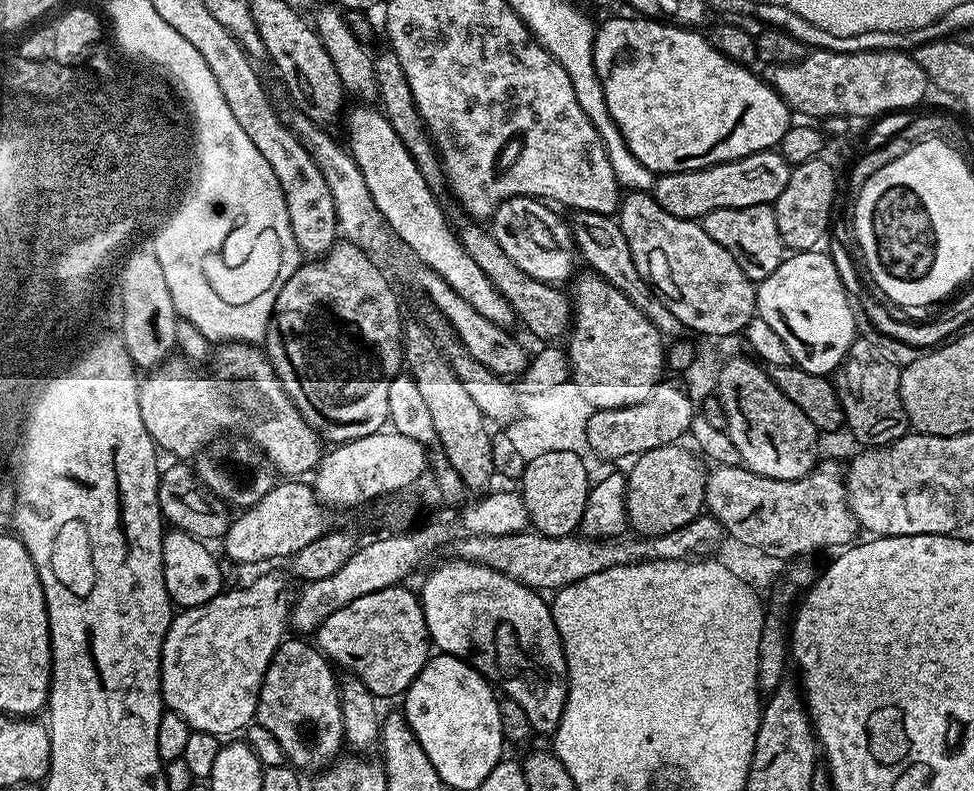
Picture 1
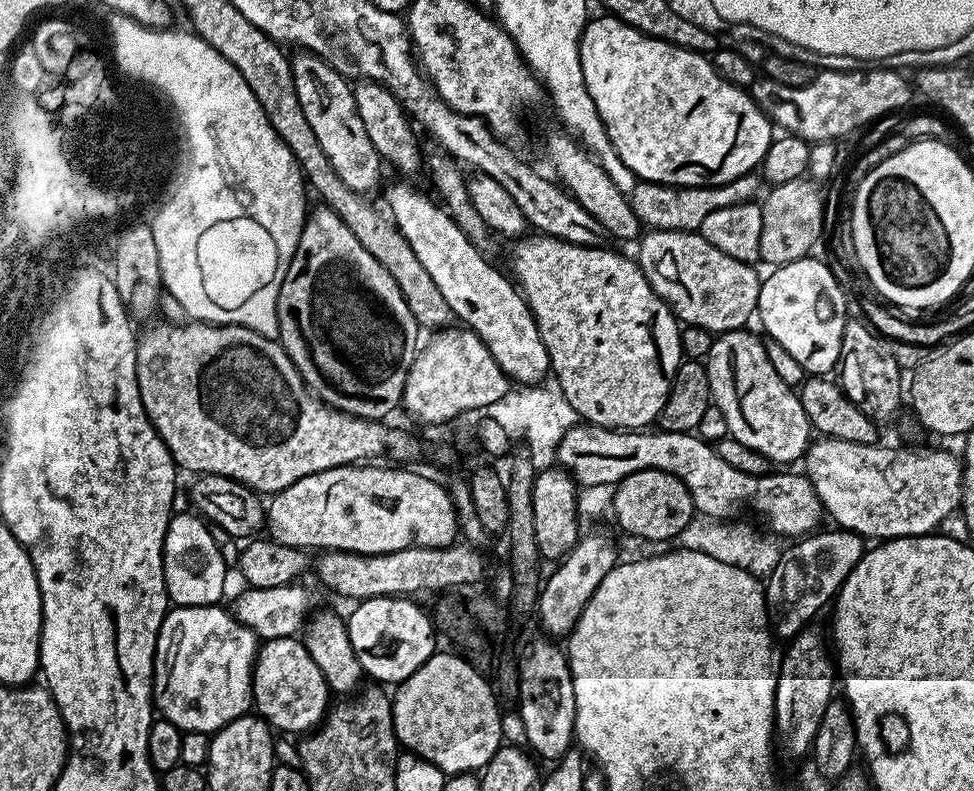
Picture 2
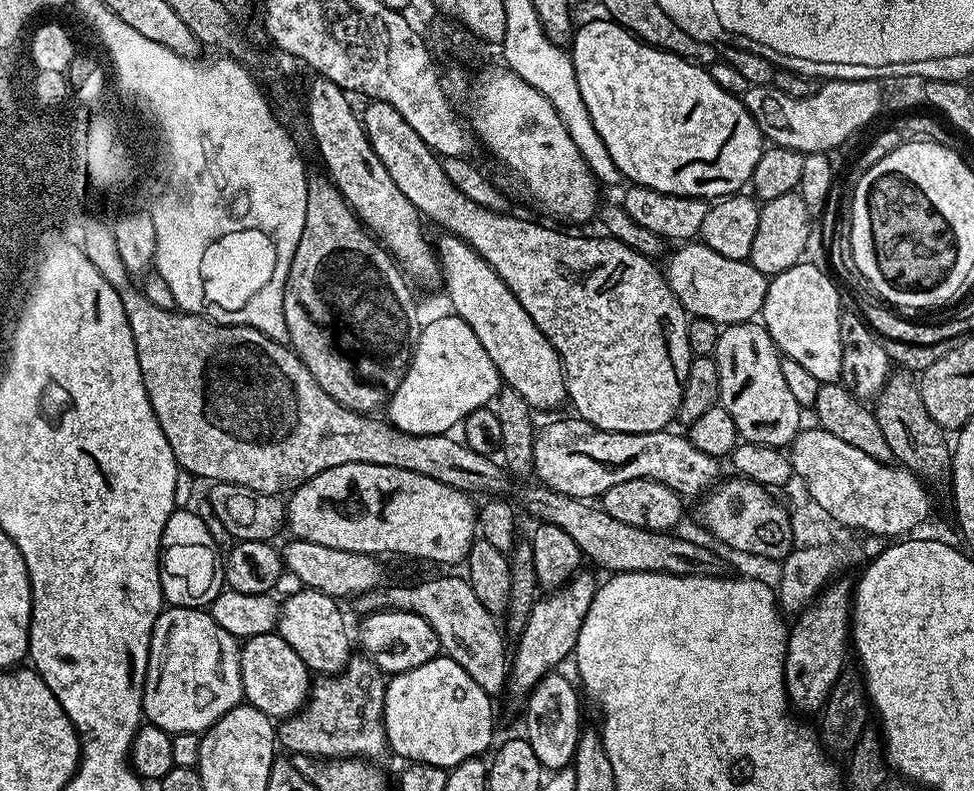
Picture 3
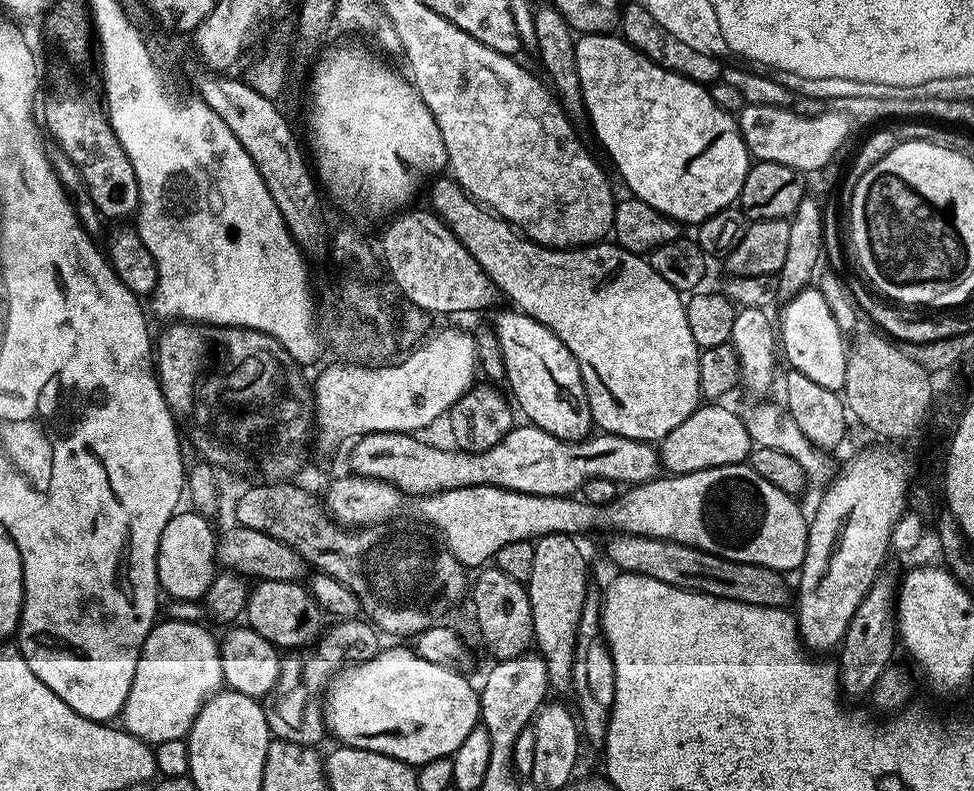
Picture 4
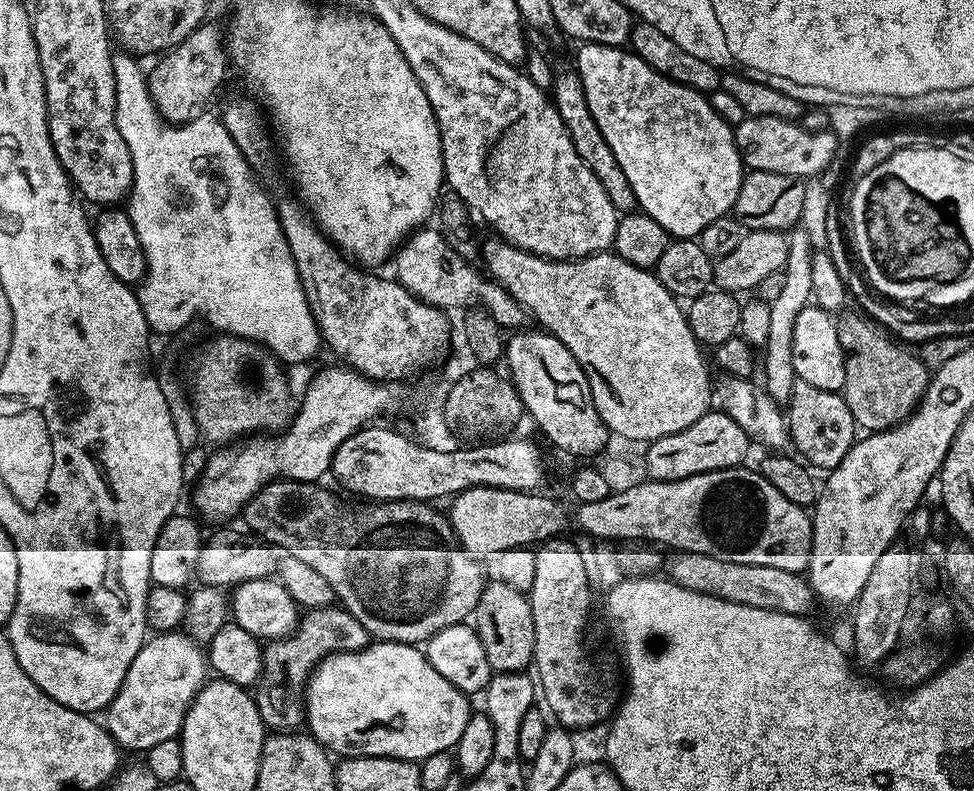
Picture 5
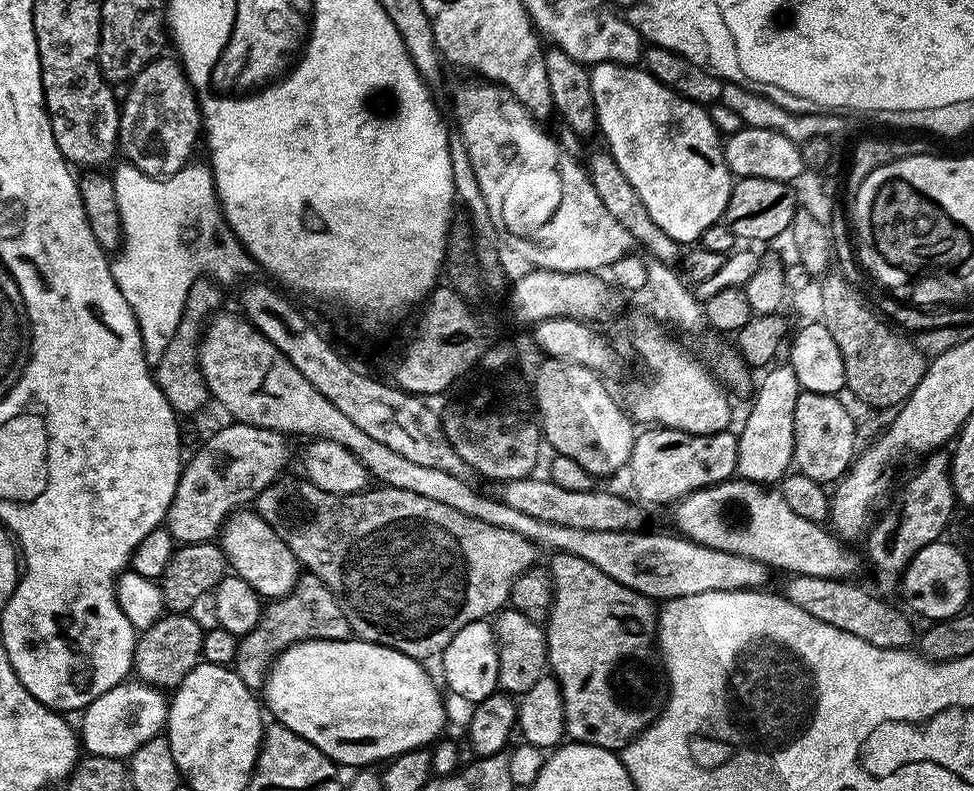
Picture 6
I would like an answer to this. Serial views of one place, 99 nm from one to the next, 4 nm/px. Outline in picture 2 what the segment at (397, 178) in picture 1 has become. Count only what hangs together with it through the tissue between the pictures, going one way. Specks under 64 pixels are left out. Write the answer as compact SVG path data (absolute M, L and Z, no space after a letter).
M396 184L388 192L387 211L390 213L396 225L400 228L400 233L410 242L410 250L418 254L418 262L426 266L426 274L434 278L434 286L442 290L442 298L450 306L453 317L461 325L467 326L480 337L481 342L490 350L490 354L498 362L498 366L513 381L521 380L521 385L536 386L541 383L544 375L550 372L550 359L548 348L543 344L540 337L540 328L536 324L536 319L532 316L532 311L528 309L528 301L518 291L517 285L513 283L507 275L503 276L495 268L493 261L472 245L470 238L458 230L454 218L448 213L447 208L441 206L435 199L431 200L424 192L419 192L412 184Z

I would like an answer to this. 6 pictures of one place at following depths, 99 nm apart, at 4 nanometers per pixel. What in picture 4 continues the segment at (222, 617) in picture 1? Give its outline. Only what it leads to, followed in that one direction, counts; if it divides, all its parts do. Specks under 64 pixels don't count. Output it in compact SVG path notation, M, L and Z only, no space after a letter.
M165 619L154 624L150 634L143 643L138 665L135 667L134 682L131 683L130 694L124 703L120 715L123 729L133 736L147 740L151 744L162 741L183 739L201 706L210 695L215 695L223 687L224 674L222 672L220 647L217 637L213 637L199 621Z

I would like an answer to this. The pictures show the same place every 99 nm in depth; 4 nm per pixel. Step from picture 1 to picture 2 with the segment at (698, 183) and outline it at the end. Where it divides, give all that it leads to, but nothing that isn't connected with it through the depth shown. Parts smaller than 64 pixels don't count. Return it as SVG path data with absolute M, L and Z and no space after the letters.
M747 172L742 178L734 178L734 182L697 188L680 188L676 184L659 184L642 180L634 186L630 199L634 214L638 214L641 225L652 230L695 232L702 226L702 222L706 222L709 214L714 214L714 210L755 201L761 195L760 184L762 185L762 180L756 172Z

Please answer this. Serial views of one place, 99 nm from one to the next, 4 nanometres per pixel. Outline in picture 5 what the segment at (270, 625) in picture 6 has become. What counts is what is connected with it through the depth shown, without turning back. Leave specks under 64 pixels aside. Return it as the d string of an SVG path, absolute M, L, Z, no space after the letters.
M339 606L307 609L299 617L294 630L279 638L269 639L262 648L262 675L254 688L256 709L265 726L272 730L281 727L280 704L276 701L276 695L279 694L288 672L295 670L296 664L304 663L312 666L333 652L360 652L363 648L367 648L369 643L370 637L366 626L362 626L358 618L354 618L345 608Z

